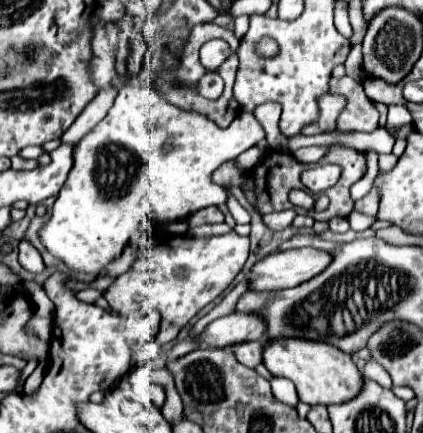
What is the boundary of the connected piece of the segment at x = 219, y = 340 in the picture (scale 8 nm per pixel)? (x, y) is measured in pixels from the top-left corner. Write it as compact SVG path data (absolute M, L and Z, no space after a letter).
M231 312L223 318L213 320L201 336L195 338L195 342L201 348L227 348L239 342L249 340L265 340L265 322L259 318L259 314L239 314Z

